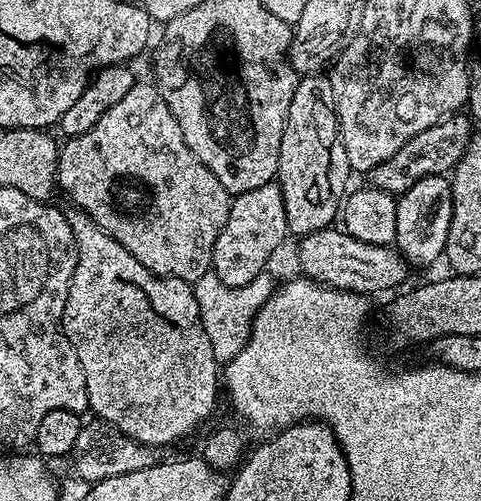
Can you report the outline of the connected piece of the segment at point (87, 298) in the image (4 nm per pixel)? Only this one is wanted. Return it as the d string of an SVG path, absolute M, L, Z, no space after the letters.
M74 211L69 214L72 235L76 243L78 258L72 275L72 283L68 287L68 303L64 303L64 315L62 316L62 334L72 343L72 351L76 351L76 359L80 359L80 367L84 371L84 383L88 391L88 409L97 420L118 429L126 437L138 441L142 445L151 447L163 447L162 445L174 445L182 441L193 429L198 429L210 417L210 412L217 403L217 393L220 393L220 362L214 357L212 346L208 341L204 324L198 317L196 295L194 286L189 281L181 281L175 277L157 277L148 267L144 267L112 235L102 230L86 213Z

